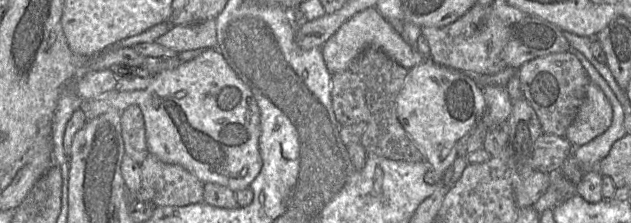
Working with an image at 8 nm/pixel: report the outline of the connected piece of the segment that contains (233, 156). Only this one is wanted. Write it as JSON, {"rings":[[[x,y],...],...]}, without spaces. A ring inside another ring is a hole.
{"rings":[[[206,49],[199,56],[154,75],[151,84],[144,90],[108,91],[95,98],[84,100],[80,110],[85,112],[87,120],[91,120],[110,111],[122,112],[130,105],[137,105],[142,111],[150,154],[163,162],[183,167],[203,184],[216,183],[237,192],[249,188],[262,168],[258,104],[251,90],[217,49]]]}

